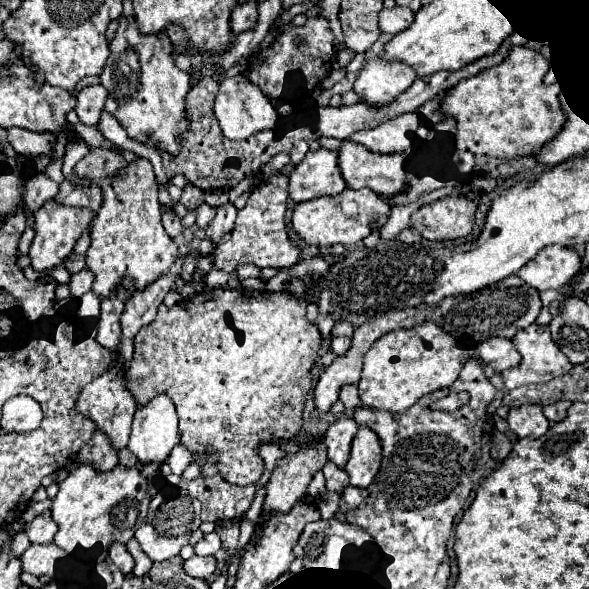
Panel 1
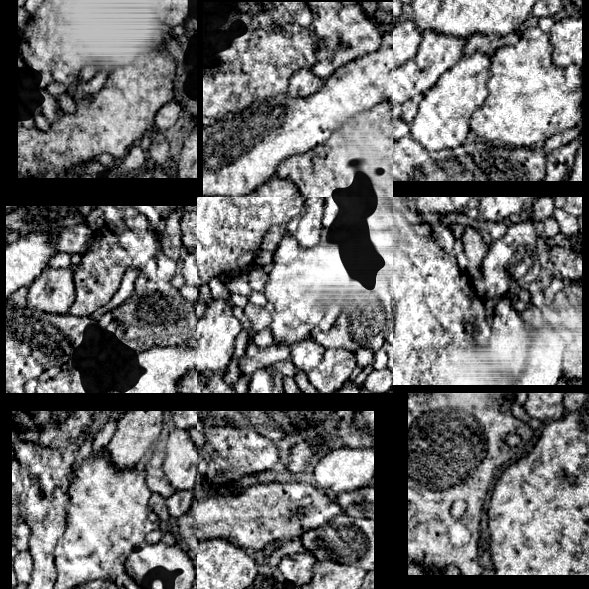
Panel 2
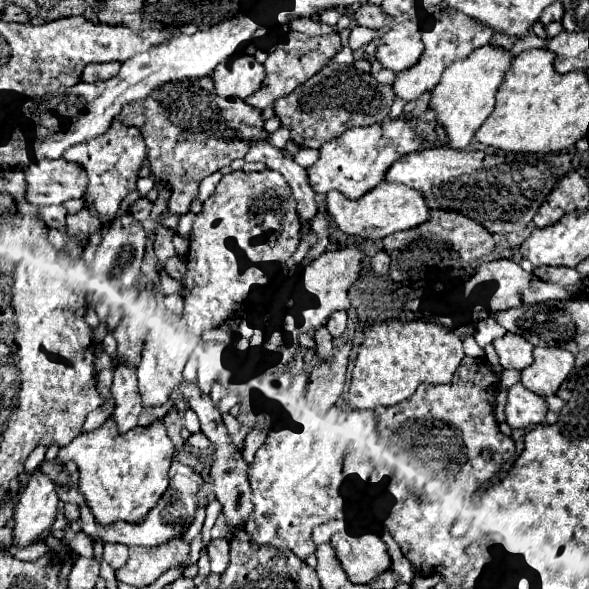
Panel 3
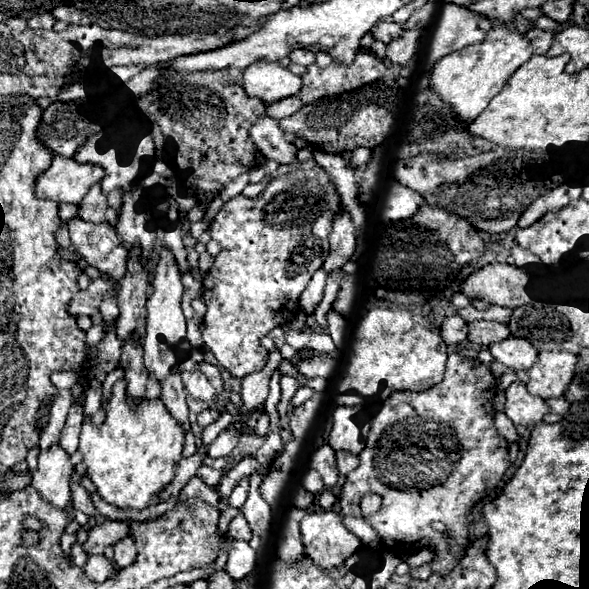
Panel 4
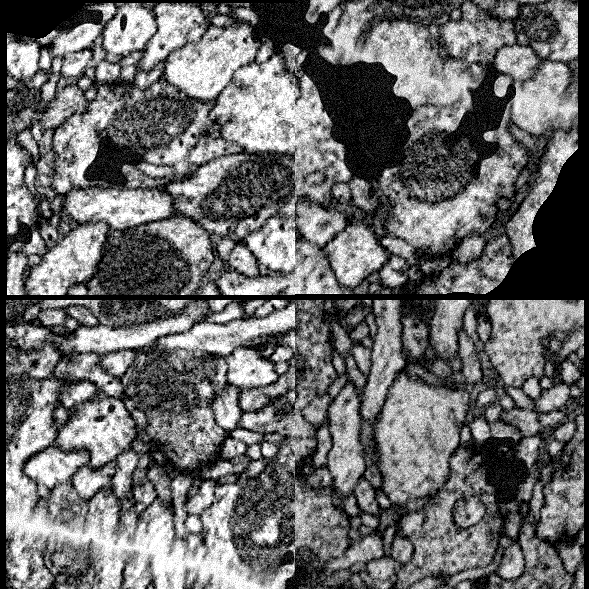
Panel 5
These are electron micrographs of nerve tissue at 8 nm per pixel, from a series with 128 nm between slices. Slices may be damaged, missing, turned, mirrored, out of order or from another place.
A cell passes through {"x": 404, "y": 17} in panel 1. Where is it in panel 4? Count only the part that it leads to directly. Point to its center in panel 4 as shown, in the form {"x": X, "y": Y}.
{"x": 385, "y": 33}

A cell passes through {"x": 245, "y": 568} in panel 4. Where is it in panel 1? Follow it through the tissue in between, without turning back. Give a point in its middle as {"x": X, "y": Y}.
{"x": 211, "y": 544}

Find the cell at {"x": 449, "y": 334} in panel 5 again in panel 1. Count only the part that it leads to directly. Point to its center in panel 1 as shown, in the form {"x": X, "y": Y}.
{"x": 154, "y": 435}

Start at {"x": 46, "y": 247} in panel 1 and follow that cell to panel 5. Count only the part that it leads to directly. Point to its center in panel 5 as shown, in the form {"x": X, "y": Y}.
{"x": 52, "y": 467}

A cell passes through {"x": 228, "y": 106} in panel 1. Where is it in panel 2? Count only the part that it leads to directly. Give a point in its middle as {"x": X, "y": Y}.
{"x": 53, "y": 292}

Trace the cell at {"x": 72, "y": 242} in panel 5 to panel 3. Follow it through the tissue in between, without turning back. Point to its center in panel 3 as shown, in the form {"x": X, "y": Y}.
{"x": 322, "y": 291}

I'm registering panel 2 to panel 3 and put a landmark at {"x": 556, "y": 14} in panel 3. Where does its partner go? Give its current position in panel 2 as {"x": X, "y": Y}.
{"x": 556, "y": 2}

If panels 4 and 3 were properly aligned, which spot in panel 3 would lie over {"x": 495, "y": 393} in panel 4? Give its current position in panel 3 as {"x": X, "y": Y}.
{"x": 500, "y": 393}

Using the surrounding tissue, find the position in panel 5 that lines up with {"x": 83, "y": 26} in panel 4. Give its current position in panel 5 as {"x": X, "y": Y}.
{"x": 76, "y": 322}

